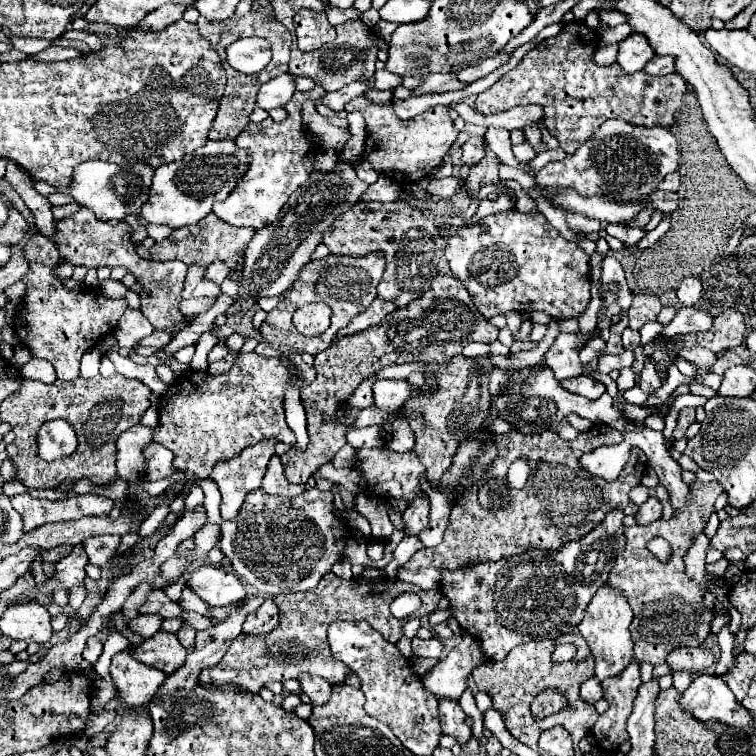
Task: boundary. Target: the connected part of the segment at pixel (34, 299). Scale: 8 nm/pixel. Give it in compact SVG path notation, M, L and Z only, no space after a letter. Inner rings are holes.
M33 234L25 244L29 260L29 272L23 276L27 294L17 306L13 330L23 344L29 346L31 354L49 360L59 380L75 380L79 376L79 360L85 350L93 348L101 336L115 330L119 316L127 310L125 298L107 298L95 288L67 290L53 274L53 264L59 260L55 244L41 234Z

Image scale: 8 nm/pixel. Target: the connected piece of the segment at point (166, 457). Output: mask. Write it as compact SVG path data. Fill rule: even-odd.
M147 444L143 448L143 458L145 458L145 480L155 482L155 480L163 480L173 476L175 468L173 468L173 452L163 448L161 444Z

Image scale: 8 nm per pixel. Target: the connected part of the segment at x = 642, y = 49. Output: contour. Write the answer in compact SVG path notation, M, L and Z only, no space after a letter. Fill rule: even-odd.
M633 32L623 42L619 42L617 62L627 74L639 72L653 56L655 56L655 52L643 34Z

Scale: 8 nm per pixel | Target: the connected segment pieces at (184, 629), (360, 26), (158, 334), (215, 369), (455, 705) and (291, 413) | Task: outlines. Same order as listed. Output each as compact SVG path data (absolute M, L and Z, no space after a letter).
M185 622L185 624L181 626L181 630L177 632L177 638L181 640L181 644L183 644L185 648L191 648L191 646L195 644L195 642L193 642L193 640L195 640L195 632L197 632L197 630L195 630L191 624Z
M361 20L339 24L339 26L335 26L335 32L337 32L337 38L329 44L329 48L325 52L323 52L323 48L317 50L317 52L321 52L321 58L323 58L321 62L307 62L307 54L297 48L295 38L293 38L289 74L307 76L325 90L339 90L353 80L371 80L373 82L375 80L375 62L377 62L375 52L379 50L373 44L373 32Z
M155 330L151 336L139 340L137 344L139 344L139 346L155 346L155 348L163 348L163 346L169 344L169 338L171 338L171 336L169 336L165 330Z
M229 353L229 355L223 360L211 363L210 370L208 366L208 369L206 371L208 371L208 373L211 375L220 375L222 373L225 373L231 368L232 364L235 362L236 357L236 353Z
M441 698L439 700L439 720L443 734L453 736L457 744L451 748L453 754L465 754L465 744L471 740L471 728L465 724L467 714L461 710L459 702L451 702Z
M286 390L285 393L285 416L287 416L287 424L293 430L293 434L297 436L297 444L299 448L307 446L309 442L309 434L307 434L307 424L305 424L305 408L301 404L301 396L299 390Z

